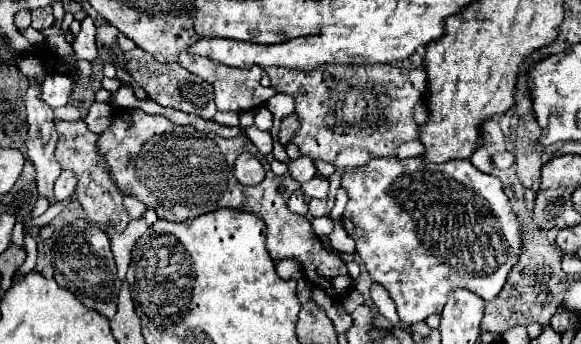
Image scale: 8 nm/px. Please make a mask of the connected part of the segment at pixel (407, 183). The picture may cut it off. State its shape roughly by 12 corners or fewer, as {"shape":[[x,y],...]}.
{"shape":[[468,159],[348,167],[342,215],[408,327],[520,255]]}

